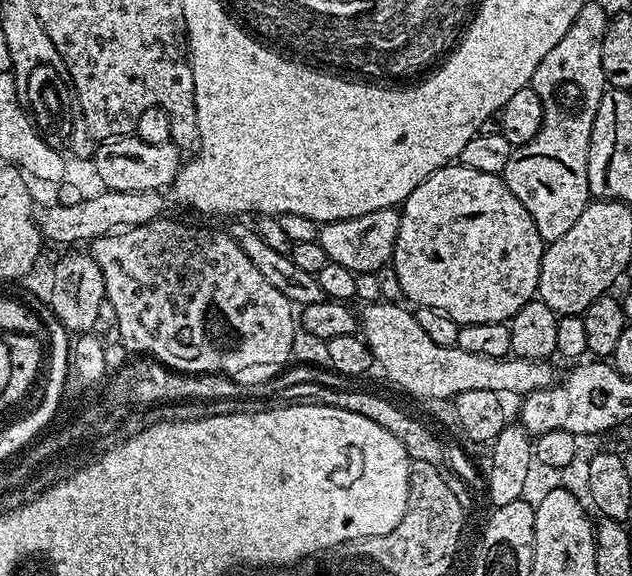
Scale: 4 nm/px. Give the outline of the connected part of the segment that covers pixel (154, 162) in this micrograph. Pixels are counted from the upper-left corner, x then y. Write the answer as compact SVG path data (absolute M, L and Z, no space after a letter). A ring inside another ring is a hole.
M135 136L119 137L99 143L92 154L94 170L100 186L111 192L152 192L171 187L182 167L181 149L169 142L153 146Z

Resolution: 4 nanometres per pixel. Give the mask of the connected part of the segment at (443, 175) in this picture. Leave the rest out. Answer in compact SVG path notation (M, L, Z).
M453 162L444 168L439 168L414 194L410 194L404 200L402 207L399 209L400 225L398 226L398 238L392 251L390 266L396 271L398 282L404 291L405 297L409 301L413 300L413 305L422 308L433 308L439 312L445 312L450 319L458 326L466 324L480 324L486 330L495 328L511 329L522 319L527 312L537 303L540 295L540 283L542 282L542 266L546 255L546 245L544 239L538 234L536 223L526 214L526 210L510 194L507 183L500 178L486 178L482 170L467 168L466 165L459 162Z

